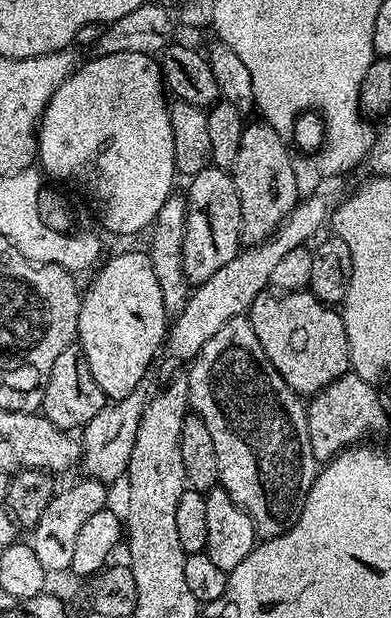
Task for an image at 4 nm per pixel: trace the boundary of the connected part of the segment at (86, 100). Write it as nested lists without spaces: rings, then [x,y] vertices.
[[[120,52],[106,56],[97,54],[94,57],[94,60],[86,59],[76,72],[72,72],[63,82],[63,86],[59,86],[59,90],[55,90],[51,102],[47,102],[45,113],[41,116],[41,122],[37,129],[37,160],[40,171],[48,179],[50,176],[53,180],[66,180],[69,184],[78,184],[93,199],[93,204],[97,207],[97,216],[107,231],[114,232],[117,236],[133,236],[136,232],[143,231],[144,228],[146,231],[152,225],[153,221],[157,219],[159,209],[163,207],[163,202],[167,202],[167,198],[174,195],[175,192],[173,176],[175,177],[177,167],[175,166],[175,150],[173,149],[167,99],[165,100],[167,92],[163,87],[158,61],[154,57],[134,52]]]

